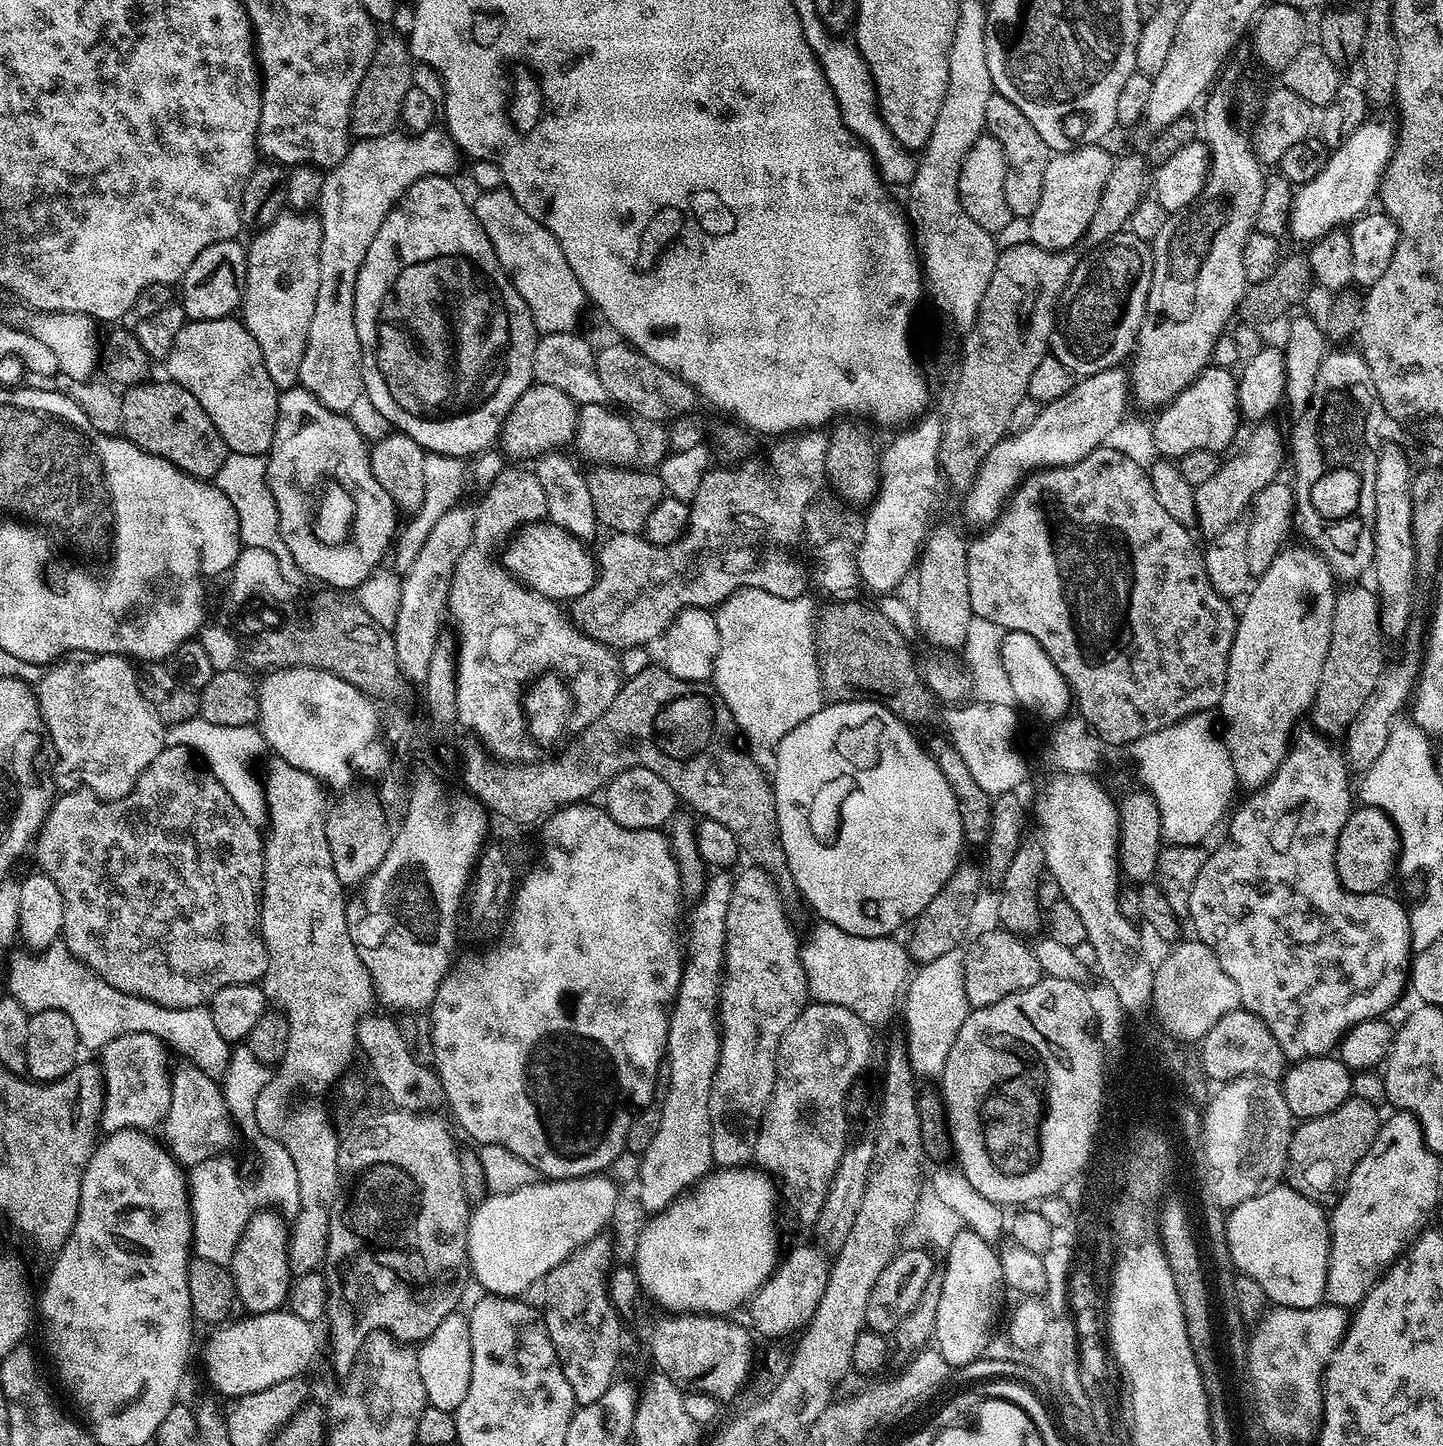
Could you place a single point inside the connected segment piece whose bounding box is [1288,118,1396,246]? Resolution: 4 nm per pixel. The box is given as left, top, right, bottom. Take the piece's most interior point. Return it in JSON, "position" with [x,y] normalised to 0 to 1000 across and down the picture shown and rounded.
{"position":[933,130]}

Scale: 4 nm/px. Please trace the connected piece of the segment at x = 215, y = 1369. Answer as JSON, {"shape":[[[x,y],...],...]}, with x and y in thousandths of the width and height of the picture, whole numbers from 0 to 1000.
{"shape":[[[199,906],[179,907],[168,911],[149,919],[141,934],[144,954],[155,967],[178,963],[212,949],[219,936],[217,916]]]}

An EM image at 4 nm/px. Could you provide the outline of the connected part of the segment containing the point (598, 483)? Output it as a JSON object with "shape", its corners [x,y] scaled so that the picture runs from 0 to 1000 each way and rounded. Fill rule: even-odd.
{"shape":[[[416,321],[410,327],[407,327],[407,333],[412,355],[415,362],[427,369],[446,369],[448,358],[450,358],[450,353],[456,350],[461,344],[461,339],[454,326],[441,326],[438,322],[425,322]]]}

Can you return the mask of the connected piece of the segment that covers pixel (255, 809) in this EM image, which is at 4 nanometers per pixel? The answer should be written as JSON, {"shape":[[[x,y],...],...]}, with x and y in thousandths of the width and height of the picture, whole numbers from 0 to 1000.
{"shape":[[[138,497],[130,498],[126,501],[128,503],[125,503],[125,506],[122,506],[122,512],[128,512],[127,517],[132,517],[142,529],[147,528],[144,529],[147,537],[151,541],[154,541],[157,549],[159,549],[159,552],[162,552],[162,557],[165,557],[165,560],[168,560],[168,566],[170,566],[170,568],[173,568],[179,574],[182,573],[186,568],[183,544],[181,537],[175,535],[175,528],[177,527],[177,522],[182,519],[184,519],[184,517],[179,503],[174,501],[148,502],[148,499],[143,499]]]}

